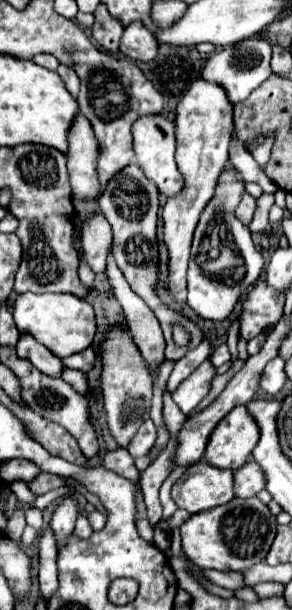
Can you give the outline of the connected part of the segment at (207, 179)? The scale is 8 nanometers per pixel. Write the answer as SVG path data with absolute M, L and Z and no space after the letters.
M196 79L186 95L178 103L176 113L176 163L184 177L182 195L174 195L163 208L164 239L170 251L170 293L176 301L186 301L186 271L190 259L190 243L198 223L198 217L210 197L218 175L228 163L228 145L232 137L232 107L226 99L226 91L218 83L206 83Z

